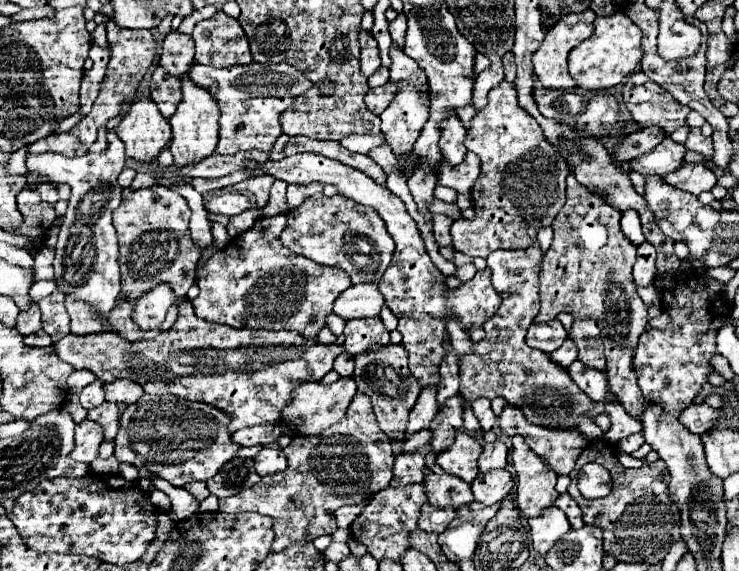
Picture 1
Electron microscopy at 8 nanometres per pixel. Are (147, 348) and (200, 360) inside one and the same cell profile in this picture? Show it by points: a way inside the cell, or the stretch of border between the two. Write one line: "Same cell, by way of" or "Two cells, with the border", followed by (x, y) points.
Same cell, by way of (172, 358)

